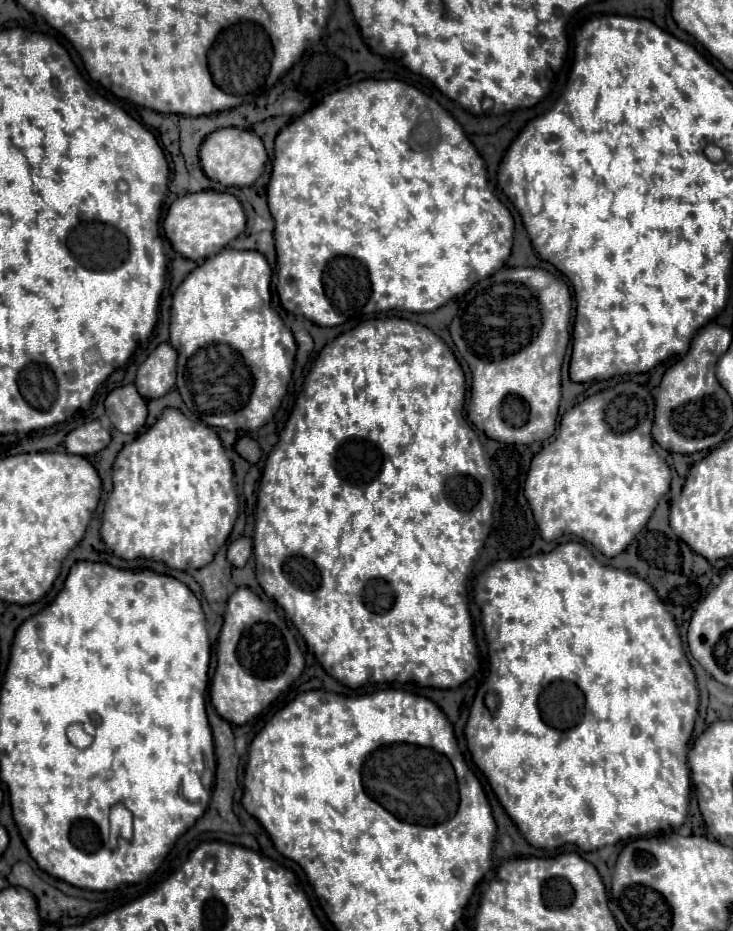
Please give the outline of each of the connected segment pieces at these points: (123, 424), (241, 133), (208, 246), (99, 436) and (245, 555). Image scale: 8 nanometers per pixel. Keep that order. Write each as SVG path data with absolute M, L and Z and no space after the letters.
M134 383L110 391L104 405L110 423L122 433L136 433L146 423L148 417L146 401L140 397L140 393L136 393Z
M224 127L224 129L212 131L200 147L200 165L204 173L212 181L220 181L226 187L252 185L260 177L266 161L268 161L268 155L262 139L254 131L246 131L238 127Z
M212 189L186 193L178 197L168 207L164 219L164 231L166 237L172 241L172 247L186 259L194 261L202 261L220 253L232 239L236 239L244 231L244 227L246 227L246 215L240 201L232 193L220 193Z
M88 421L72 429L64 439L64 449L74 455L92 455L110 443L110 433L100 425L100 421Z
M240 537L228 547L228 561L234 567L244 567L246 561L252 555L252 539L250 537Z

